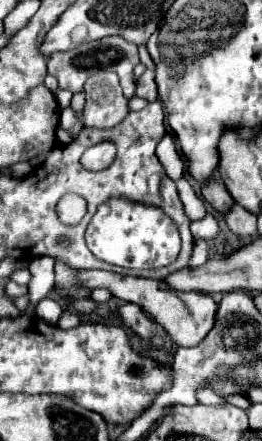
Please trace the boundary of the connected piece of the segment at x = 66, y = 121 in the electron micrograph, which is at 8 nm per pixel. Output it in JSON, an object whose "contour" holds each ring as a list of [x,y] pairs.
{"contour":[[[65,109],[65,111],[61,111],[61,121],[59,121],[59,127],[63,129],[63,131],[71,131],[69,135],[71,135],[71,143],[77,139],[77,135],[79,135],[79,131],[83,129],[83,123],[75,117],[75,111],[73,109]]]}

